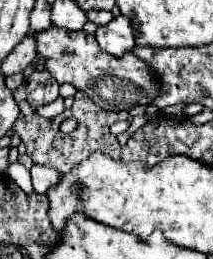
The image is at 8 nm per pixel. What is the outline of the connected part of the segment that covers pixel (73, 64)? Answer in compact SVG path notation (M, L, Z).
M50 27L44 33L36 33L38 57L46 57L46 69L62 85L70 83L76 89L84 91L98 107L108 111L130 111L136 105L150 105L158 93L160 83L152 67L138 59L132 51L126 51L122 57L112 57L100 51L96 37L86 31L64 31Z

